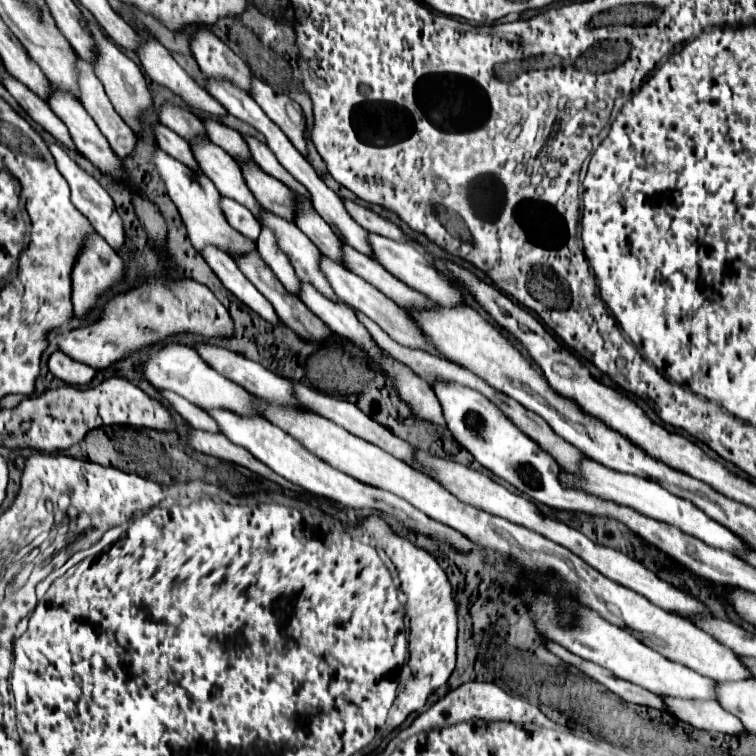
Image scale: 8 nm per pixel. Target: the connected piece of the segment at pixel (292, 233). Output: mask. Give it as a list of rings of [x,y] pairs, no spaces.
[[[262,210],[262,222],[276,232],[278,244],[290,256],[292,266],[296,270],[296,276],[302,282],[312,284],[328,300],[334,300],[334,302],[342,304],[342,300],[338,300],[334,296],[334,290],[332,290],[330,282],[326,280],[322,268],[320,268],[320,256],[322,254],[308,240],[308,236],[304,236],[304,232],[300,232],[300,228],[296,228],[292,222],[286,222],[278,216],[272,216],[268,210]]]

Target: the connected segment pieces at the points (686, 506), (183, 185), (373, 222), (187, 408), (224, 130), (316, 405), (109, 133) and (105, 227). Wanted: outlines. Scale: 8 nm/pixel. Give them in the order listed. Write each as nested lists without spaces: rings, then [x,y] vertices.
[[[584,460],[582,462],[582,470],[578,476],[574,474],[568,474],[568,472],[562,472],[560,474],[560,480],[562,484],[566,486],[574,486],[574,488],[584,488],[586,492],[594,492],[594,496],[604,496],[606,500],[612,500],[612,502],[618,502],[618,504],[624,504],[624,506],[632,506],[634,510],[650,516],[650,518],[656,518],[656,520],[662,520],[662,522],[668,522],[668,524],[674,524],[678,526],[682,532],[688,532],[696,538],[700,538],[702,542],[710,544],[710,546],[716,546],[716,548],[722,548],[726,552],[744,552],[748,550],[748,546],[732,532],[728,532],[728,528],[724,528],[722,524],[714,522],[712,518],[708,518],[700,508],[696,508],[692,502],[684,500],[684,498],[678,498],[674,494],[670,494],[668,490],[664,490],[660,484],[652,482],[652,480],[646,480],[646,478],[640,478],[640,476],[632,476],[632,474],[622,474],[622,472],[616,472],[616,470],[610,470],[594,460]]]
[[[160,148],[154,150],[154,164],[160,172],[160,176],[166,182],[168,194],[172,198],[172,202],[176,204],[186,228],[188,228],[188,236],[192,240],[192,246],[202,252],[206,246],[216,246],[218,250],[230,254],[230,256],[248,256],[256,250],[256,242],[242,236],[240,232],[236,232],[228,220],[224,218],[224,212],[220,208],[220,192],[216,192],[216,186],[212,184],[212,180],[208,180],[206,176],[196,176],[188,166],[180,164],[178,160],[174,160],[172,156],[168,156],[166,152],[162,152]]]
[[[344,200],[344,204],[348,206],[348,212],[354,216],[354,220],[358,220],[360,226],[368,228],[368,232],[374,232],[374,234],[380,234],[380,236],[386,236],[386,238],[392,238],[396,242],[404,242],[406,236],[402,234],[402,230],[394,224],[390,224],[388,220],[384,220],[382,216],[374,214],[372,210],[364,208],[364,206],[358,206],[350,200]]]
[[[160,390],[160,396],[162,396],[184,420],[188,420],[194,428],[206,430],[206,432],[212,432],[212,434],[220,434],[220,426],[216,424],[216,420],[214,420],[208,412],[204,412],[202,408],[190,404],[190,402],[184,400],[182,396],[176,396],[174,392],[164,392],[164,390]]]
[[[204,120],[204,126],[208,130],[208,138],[220,148],[224,148],[236,162],[254,162],[246,140],[242,140],[236,130],[224,126],[218,120]]]
[[[292,380],[292,384],[296,384],[296,394],[300,396],[300,402],[304,404],[304,406],[308,406],[310,410],[314,410],[314,412],[318,412],[320,416],[324,416],[324,418],[328,418],[328,420],[332,420],[332,422],[336,422],[338,426],[342,426],[344,430],[348,430],[350,434],[354,434],[354,436],[360,436],[360,438],[364,438],[366,442],[372,442],[372,444],[376,444],[376,446],[380,446],[382,450],[386,450],[386,452],[390,452],[394,458],[398,458],[398,460],[402,460],[402,462],[406,462],[408,466],[412,466],[412,468],[420,468],[420,464],[416,464],[416,460],[414,460],[414,448],[406,442],[406,440],[402,440],[402,438],[398,438],[398,436],[394,436],[388,428],[384,428],[382,424],[378,424],[378,422],[374,422],[372,418],[368,418],[362,410],[358,410],[352,402],[346,402],[346,400],[336,400],[336,398],[330,398],[330,396],[324,396],[324,394],[320,394],[320,392],[316,392],[316,390],[312,390],[312,388],[308,388],[308,386],[304,386],[304,384],[300,384],[300,382],[294,382]]]
[[[80,60],[78,68],[80,68],[82,106],[94,118],[100,132],[110,142],[112,150],[122,158],[130,158],[134,152],[134,146],[136,146],[136,134],[128,128],[128,124],[112,108],[100,80],[94,74],[92,64]]]
[[[50,144],[48,146],[52,156],[56,158],[56,166],[60,170],[60,174],[66,178],[70,190],[72,190],[72,204],[90,220],[90,224],[94,226],[94,230],[118,252],[122,246],[124,246],[124,226],[122,226],[122,218],[116,214],[116,208],[114,208],[114,200],[108,196],[108,192],[90,176],[86,174],[70,156],[68,152],[60,146],[60,144]]]

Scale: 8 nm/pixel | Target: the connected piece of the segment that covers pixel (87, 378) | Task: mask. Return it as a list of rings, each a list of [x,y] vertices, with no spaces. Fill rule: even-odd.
[[[54,352],[48,360],[48,368],[56,378],[60,378],[62,382],[66,382],[70,386],[88,386],[92,382],[92,378],[98,374],[96,368],[76,362],[70,356],[66,356],[64,352]]]

